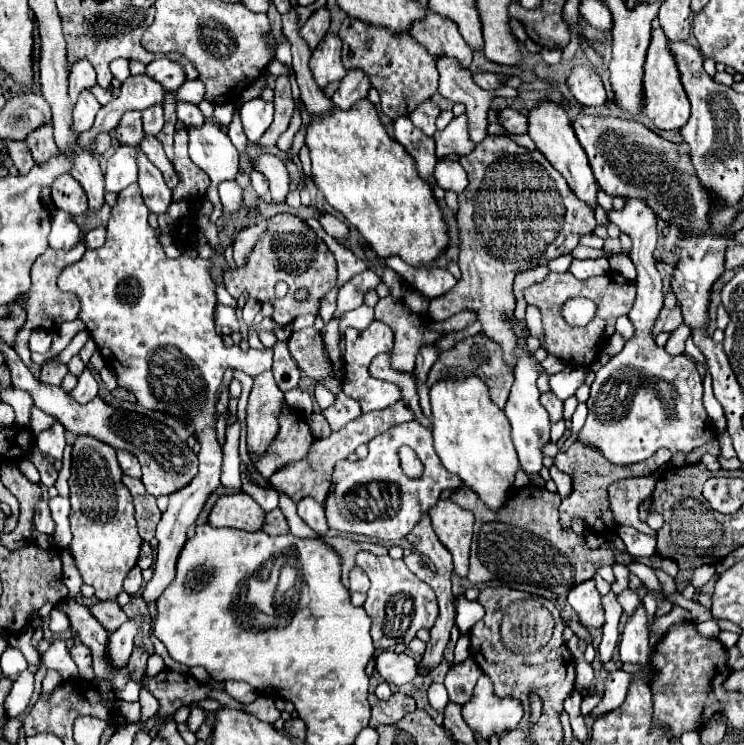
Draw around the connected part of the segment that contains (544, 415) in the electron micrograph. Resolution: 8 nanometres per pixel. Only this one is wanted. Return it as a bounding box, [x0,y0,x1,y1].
[504,320,552,474]

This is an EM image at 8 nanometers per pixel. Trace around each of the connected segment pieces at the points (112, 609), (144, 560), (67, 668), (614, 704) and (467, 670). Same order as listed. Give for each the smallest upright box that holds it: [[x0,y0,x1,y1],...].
[[90,602,128,632],[138,542,154,570],[42,638,79,680],[590,670,630,716],[444,656,482,704]]

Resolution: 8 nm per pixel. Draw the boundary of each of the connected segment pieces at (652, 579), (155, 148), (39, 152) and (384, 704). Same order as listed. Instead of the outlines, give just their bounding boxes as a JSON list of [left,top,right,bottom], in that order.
[[628,564,666,598],[140,134,178,190],[26,124,60,164],[370,692,416,728]]

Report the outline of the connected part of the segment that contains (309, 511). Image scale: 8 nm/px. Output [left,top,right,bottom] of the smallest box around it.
[298,498,328,536]

